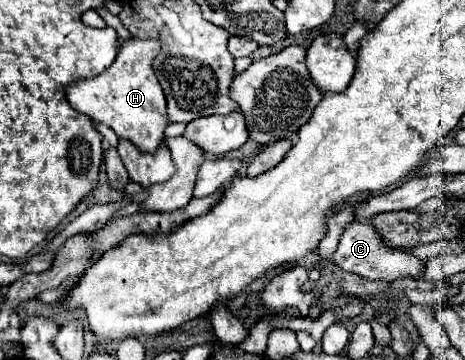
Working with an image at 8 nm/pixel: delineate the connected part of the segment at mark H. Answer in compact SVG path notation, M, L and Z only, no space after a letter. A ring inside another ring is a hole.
M130 37L122 41L116 61L106 71L102 71L96 77L78 79L76 83L70 83L66 87L66 97L70 105L76 111L86 113L94 121L108 125L118 137L132 141L140 151L152 153L164 139L164 129L168 125L168 119L164 115L166 111L164 91L152 71L152 61L158 53L160 53L158 39Z

